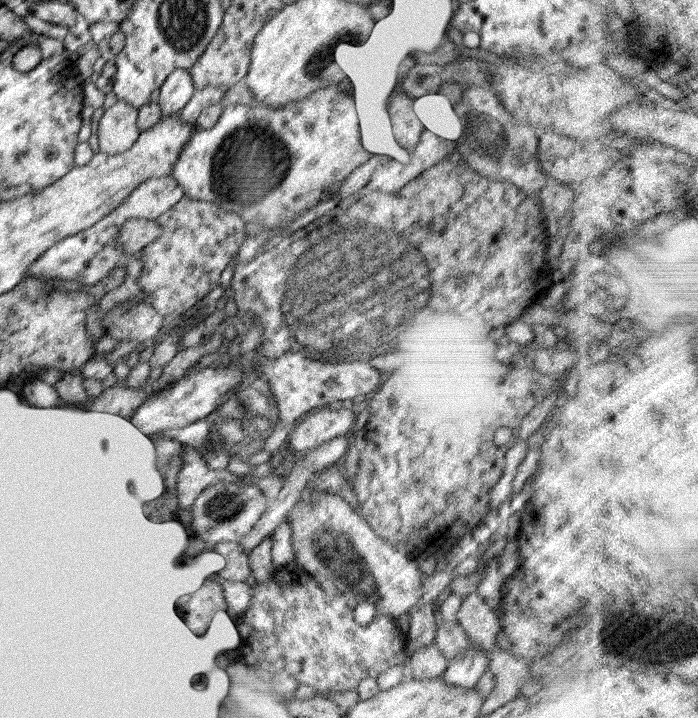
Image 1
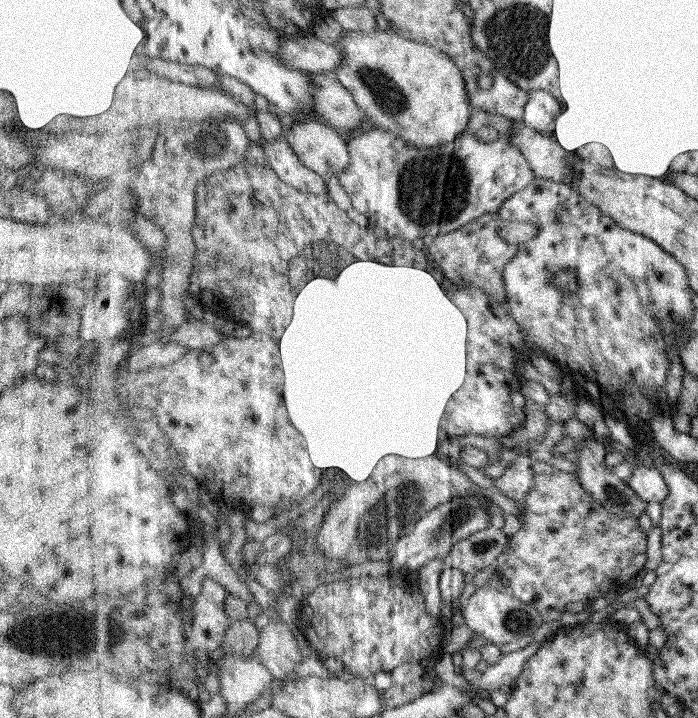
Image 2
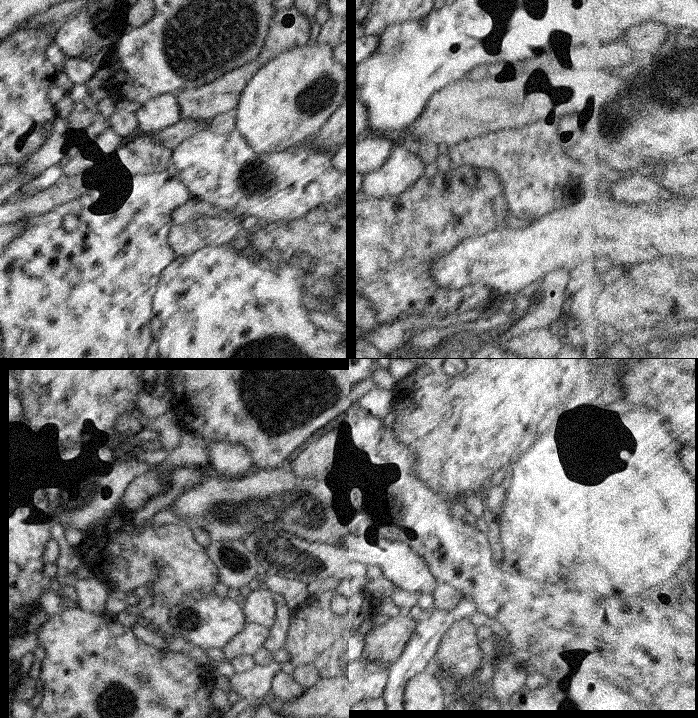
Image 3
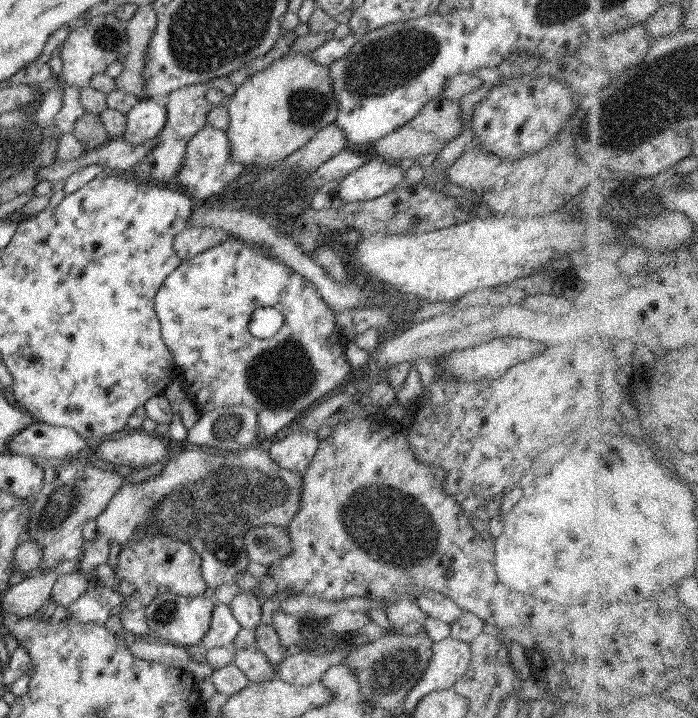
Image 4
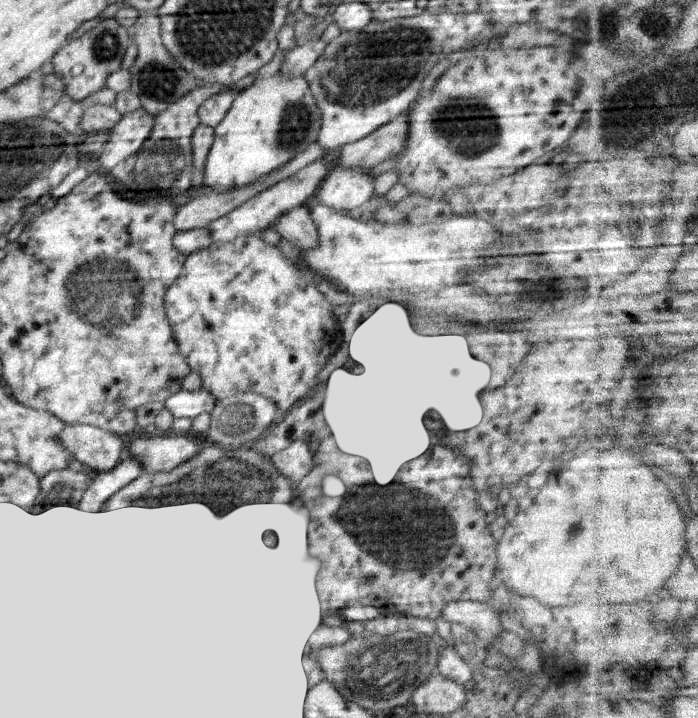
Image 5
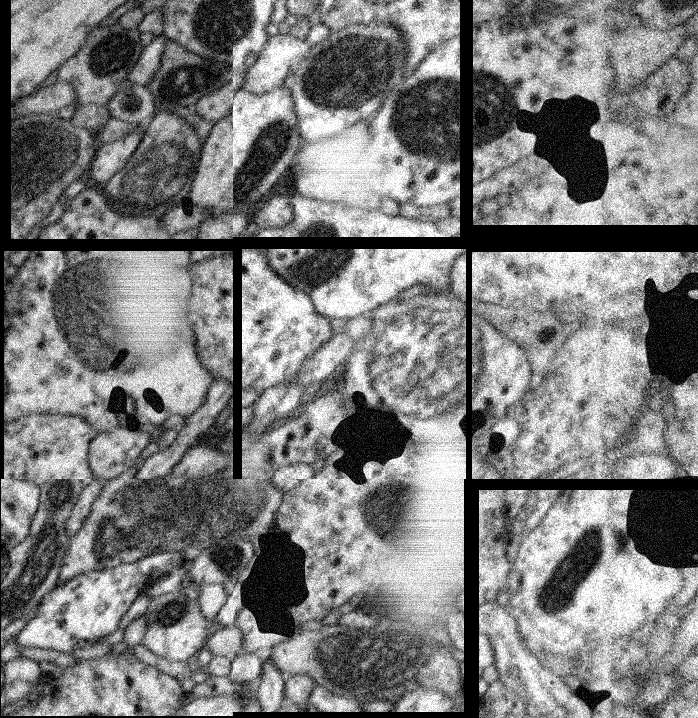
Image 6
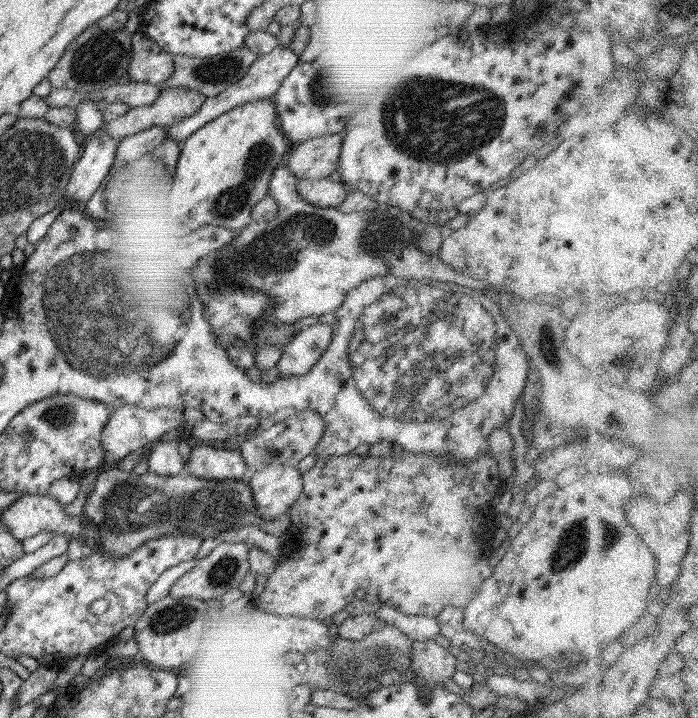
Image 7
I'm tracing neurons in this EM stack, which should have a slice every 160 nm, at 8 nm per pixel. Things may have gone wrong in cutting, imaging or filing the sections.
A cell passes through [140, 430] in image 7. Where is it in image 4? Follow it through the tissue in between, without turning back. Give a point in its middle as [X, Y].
[38, 440]

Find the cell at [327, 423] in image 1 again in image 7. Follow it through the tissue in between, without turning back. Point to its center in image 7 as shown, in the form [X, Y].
[276, 488]

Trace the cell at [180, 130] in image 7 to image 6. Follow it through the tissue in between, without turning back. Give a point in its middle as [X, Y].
[284, 53]

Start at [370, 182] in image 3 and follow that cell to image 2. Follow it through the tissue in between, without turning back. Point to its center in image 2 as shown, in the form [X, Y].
[278, 156]

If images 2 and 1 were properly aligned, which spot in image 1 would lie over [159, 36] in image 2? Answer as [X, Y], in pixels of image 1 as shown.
[546, 39]

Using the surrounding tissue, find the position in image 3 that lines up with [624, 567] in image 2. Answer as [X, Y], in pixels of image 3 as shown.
[79, 557]

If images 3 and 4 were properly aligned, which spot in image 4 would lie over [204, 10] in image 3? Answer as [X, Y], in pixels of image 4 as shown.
[203, 3]

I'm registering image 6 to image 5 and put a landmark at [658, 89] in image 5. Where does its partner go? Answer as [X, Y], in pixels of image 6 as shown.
[665, 75]

